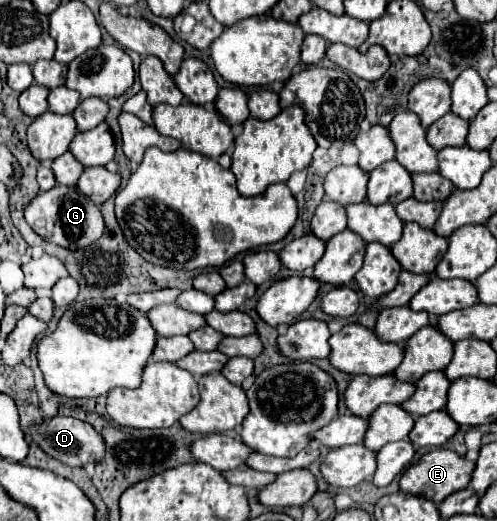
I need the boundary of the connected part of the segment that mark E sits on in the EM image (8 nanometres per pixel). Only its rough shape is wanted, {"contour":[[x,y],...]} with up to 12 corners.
{"contour":[[435,449],[403,471],[399,489],[441,503],[465,489],[473,461]]}

